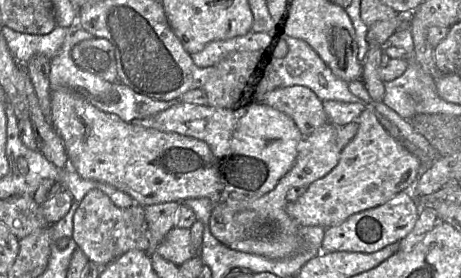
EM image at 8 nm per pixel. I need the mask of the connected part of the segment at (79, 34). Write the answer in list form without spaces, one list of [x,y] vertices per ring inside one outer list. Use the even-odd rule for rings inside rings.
[[[74,25],[68,28],[61,49],[56,56],[50,59],[49,82],[51,91],[68,90],[76,93],[99,110],[116,114],[120,119],[127,123],[131,123],[136,119],[154,116],[171,106],[173,102],[153,100],[150,97],[136,93],[119,82],[108,82],[101,77],[78,67],[71,58],[71,50],[80,41],[93,37],[94,36],[91,33],[79,26]]]

